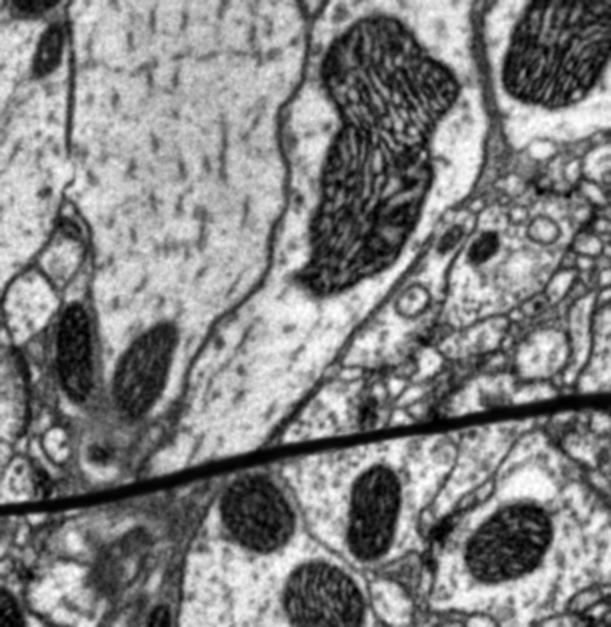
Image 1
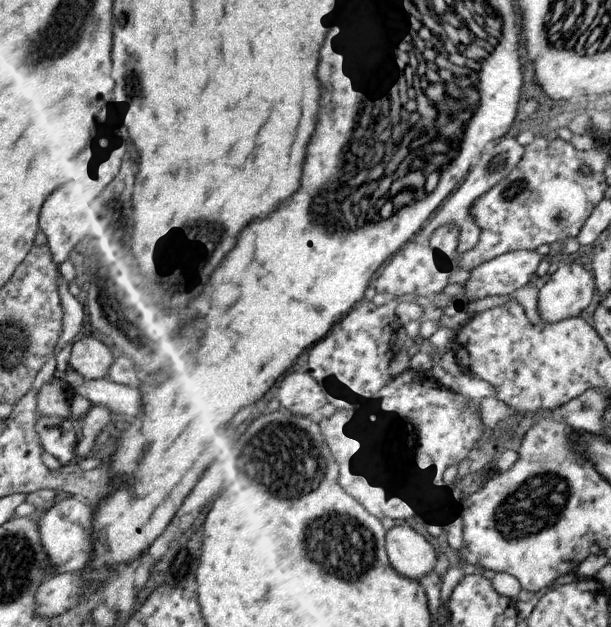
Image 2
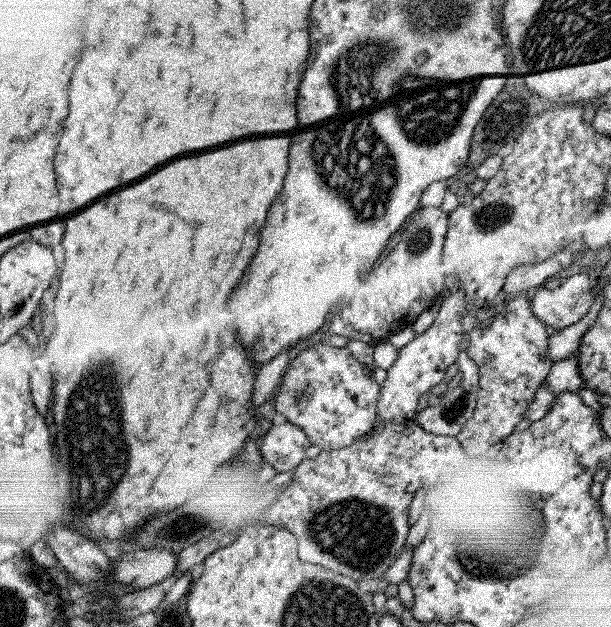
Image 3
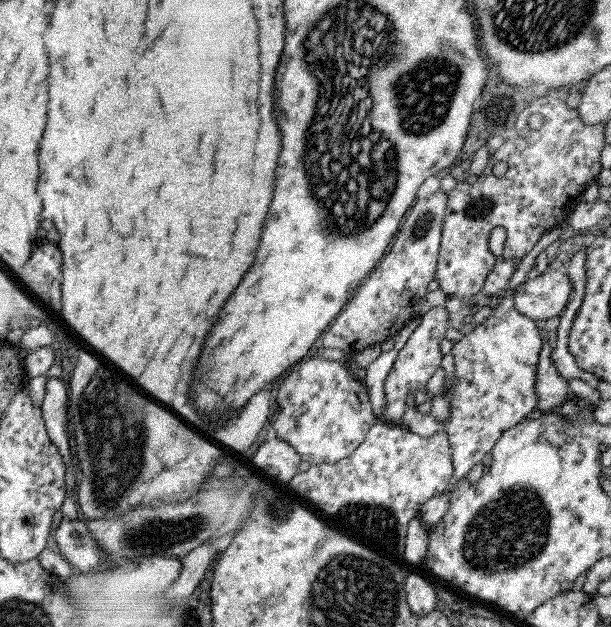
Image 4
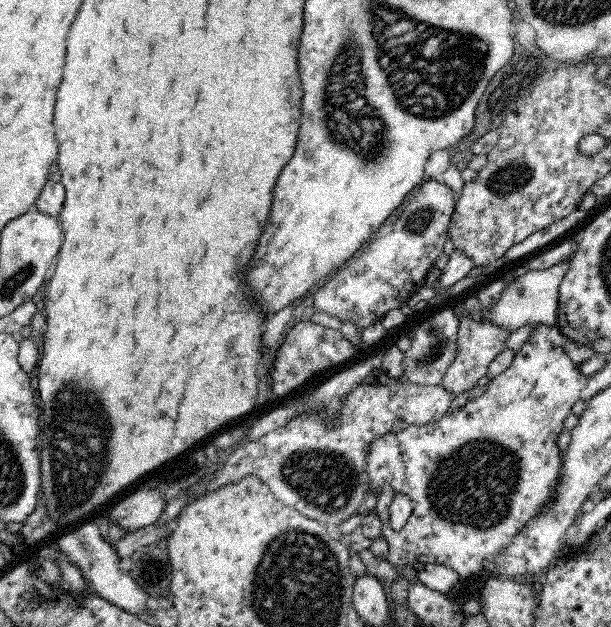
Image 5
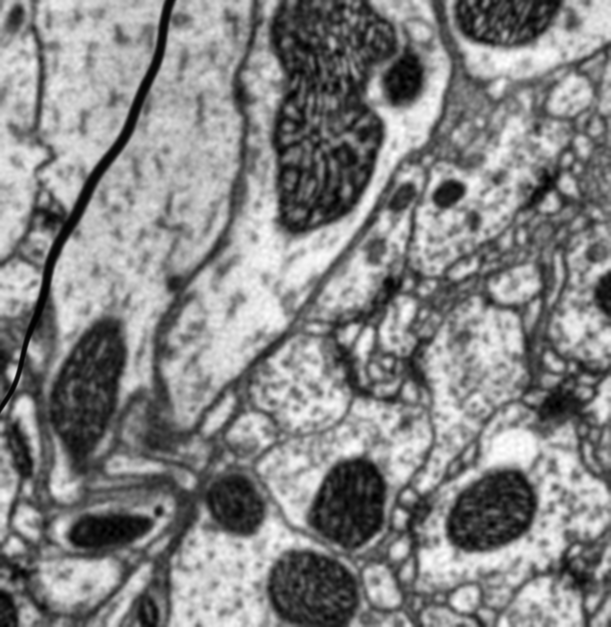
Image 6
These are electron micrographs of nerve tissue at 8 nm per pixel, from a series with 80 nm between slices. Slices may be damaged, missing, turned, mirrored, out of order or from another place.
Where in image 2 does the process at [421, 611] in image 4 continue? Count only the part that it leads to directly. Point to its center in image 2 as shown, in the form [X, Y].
[408, 552]

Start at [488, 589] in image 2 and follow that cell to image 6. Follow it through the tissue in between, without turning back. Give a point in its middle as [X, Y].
[440, 620]

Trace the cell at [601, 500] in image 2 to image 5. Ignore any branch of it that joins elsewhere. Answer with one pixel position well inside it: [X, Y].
[476, 476]

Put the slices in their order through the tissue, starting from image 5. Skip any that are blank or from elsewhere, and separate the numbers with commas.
5, 3, 4, 6, 1, 2

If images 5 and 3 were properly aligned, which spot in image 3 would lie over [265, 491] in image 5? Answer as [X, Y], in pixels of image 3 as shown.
[290, 546]

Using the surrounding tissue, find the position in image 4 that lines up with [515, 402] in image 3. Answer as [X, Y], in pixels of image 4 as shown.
[508, 396]

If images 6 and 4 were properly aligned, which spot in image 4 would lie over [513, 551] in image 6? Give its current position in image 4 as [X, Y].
[531, 574]

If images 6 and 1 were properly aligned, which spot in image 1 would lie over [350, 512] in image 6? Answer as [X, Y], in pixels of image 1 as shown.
[366, 530]

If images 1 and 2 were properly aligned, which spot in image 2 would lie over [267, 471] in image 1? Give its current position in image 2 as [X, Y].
[293, 424]

